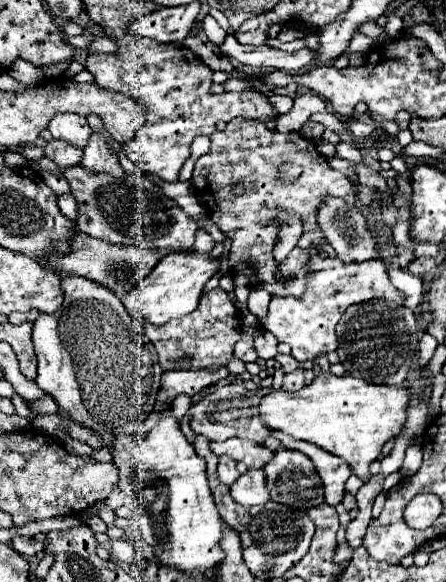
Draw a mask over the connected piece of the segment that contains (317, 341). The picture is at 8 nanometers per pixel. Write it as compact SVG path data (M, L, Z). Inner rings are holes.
M311 251L307 269L313 271L307 281L307 289L301 297L277 297L273 295L273 311L263 321L277 341L291 345L293 357L297 361L313 361L317 355L337 349L335 325L353 303L365 303L369 299L391 299L401 303L401 293L393 287L385 263L381 259L371 259L367 263L339 263L337 257L329 257L325 251Z

